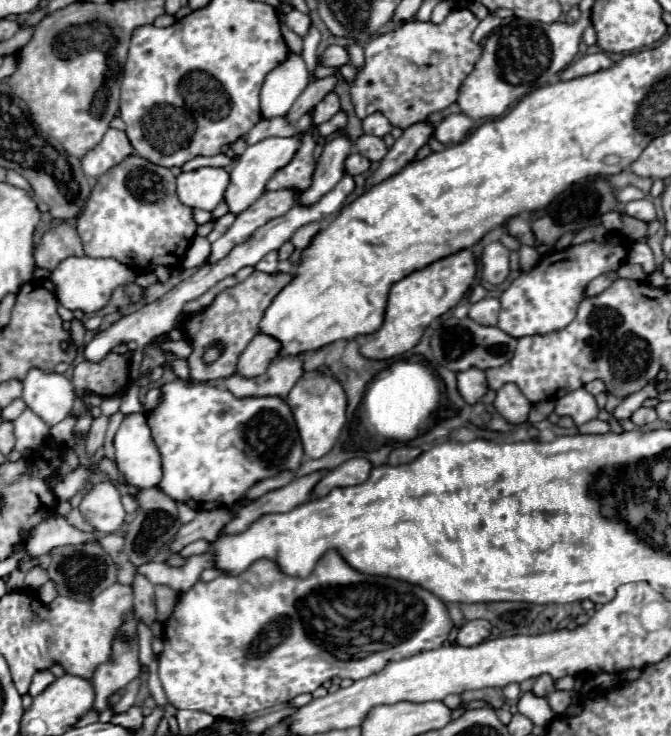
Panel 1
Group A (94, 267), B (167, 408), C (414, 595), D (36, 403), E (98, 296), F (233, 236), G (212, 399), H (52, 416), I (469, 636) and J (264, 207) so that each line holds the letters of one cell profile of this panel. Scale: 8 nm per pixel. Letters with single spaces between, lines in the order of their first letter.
A E
B G
C
D H
F J
I

